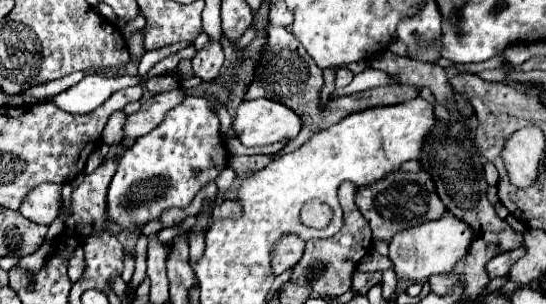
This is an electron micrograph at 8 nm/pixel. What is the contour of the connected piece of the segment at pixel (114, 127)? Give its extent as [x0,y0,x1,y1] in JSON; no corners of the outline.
[101,111,125,145]

